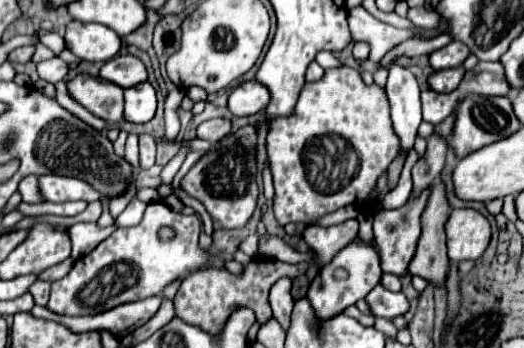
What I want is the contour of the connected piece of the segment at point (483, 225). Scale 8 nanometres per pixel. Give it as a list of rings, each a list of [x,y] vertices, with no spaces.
[[[471,208],[451,210],[445,222],[445,232],[451,262],[477,260],[491,240],[491,226],[487,218]]]

